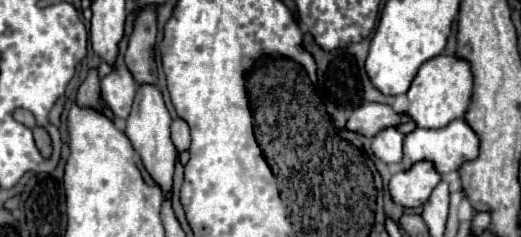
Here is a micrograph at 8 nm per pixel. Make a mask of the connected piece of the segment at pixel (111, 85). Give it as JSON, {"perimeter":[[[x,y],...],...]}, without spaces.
{"perimeter":[[[117,67],[101,81],[103,101],[115,113],[115,117],[121,117],[121,119],[129,117],[135,91],[137,91],[137,83],[133,75],[129,75],[127,67]]]}

